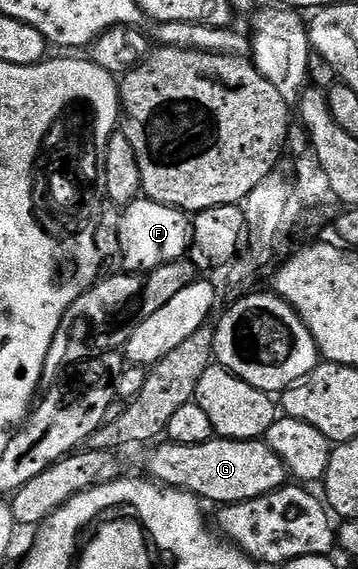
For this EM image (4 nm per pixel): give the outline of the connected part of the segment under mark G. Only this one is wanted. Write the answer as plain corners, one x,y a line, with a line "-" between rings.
212,438
209,442
201,442
193,446
159,442
151,449
153,449
152,452
147,456
146,472
150,479
169,488
180,488
183,492
198,496
200,501
208,502
207,500
212,500
215,506
249,502
253,498
261,498
273,490
284,487
289,480
288,470
281,462
281,458
277,458
275,451
268,446
266,439
263,438
258,440

